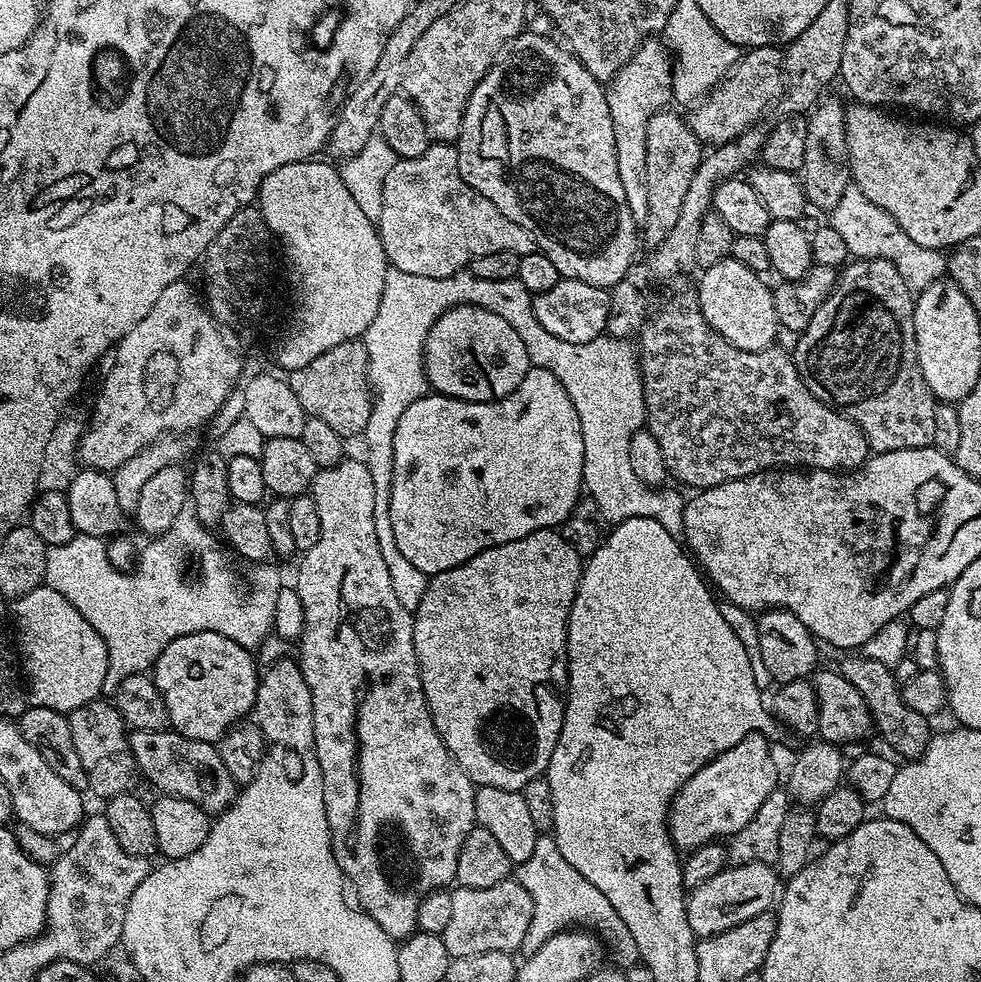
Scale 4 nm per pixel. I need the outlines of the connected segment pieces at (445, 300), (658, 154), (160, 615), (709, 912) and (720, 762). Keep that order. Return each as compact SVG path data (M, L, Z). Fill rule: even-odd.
M392 268L386 274L386 286L382 286L382 302L378 302L378 314L374 314L374 322L364 331L363 342L368 355L368 375L372 389L372 409L370 422L366 422L362 433L364 448L368 451L366 463L370 470L370 478L374 478L374 534L378 534L378 546L382 550L382 558L386 562L386 570L390 570L390 582L394 585L394 594L406 610L415 613L418 602L422 602L422 594L426 594L426 586L430 577L418 566L414 566L398 550L398 542L394 542L394 526L390 526L390 486L392 485L392 471L394 470L394 430L398 430L398 418L402 418L406 406L410 402L418 402L418 398L429 395L430 385L428 375L424 372L424 343L430 334L430 326L446 314L454 306L469 304L478 306L482 310L490 310L490 314L498 314L498 318L506 318L514 330L522 338L526 346L528 363L533 368L550 370L558 382L562 382L562 390L570 394L570 402L574 402L574 410L578 410L578 422L582 430L584 443L584 475L583 491L587 499L598 502L598 510L602 510L602 518L609 525L615 526L626 522L630 518L654 518L654 522L662 522L670 534L679 537L684 530L685 497L671 492L668 486L650 488L637 478L634 470L630 470L628 447L630 438L635 432L641 431L646 424L646 402L644 401L644 383L640 377L640 362L637 351L632 348L627 339L610 335L599 336L585 344L578 342L562 342L562 338L554 338L550 330L545 330L542 322L534 314L532 293L522 286L518 279L493 282L487 278L478 278L471 270L456 272L446 278L421 278L418 274L406 274L402 270Z
M672 111L655 112L650 122L646 122L646 190L650 210L642 225L642 240L648 246L661 244L666 234L674 230L674 222L678 222L690 178L694 178L702 155L700 140L692 132L687 119Z
M191 503L182 506L182 514L174 522L172 531L147 541L145 548L141 547L138 559L131 570L115 568L108 557L108 545L101 537L76 535L70 542L62 542L62 546L49 548L46 554L46 574L44 584L49 588L58 590L94 630L106 642L108 651L108 669L106 670L106 682L104 692L115 693L122 682L131 676L139 676L147 673L155 665L156 659L174 642L174 638L182 638L186 634L198 634L199 632L213 632L222 634L238 646L249 650L256 647L267 638L268 632L273 631L274 606L278 603L278 594L282 587L280 572L272 565L272 562L264 562L252 572L252 585L243 592L240 588L232 585L232 572L224 561L224 552L220 548L208 548L212 540L208 537L209 529L201 524L195 514ZM191 548L204 548L200 556L206 563L212 564L212 572L208 572L201 578L200 584L191 584L188 576L184 573L184 559L188 556Z
M750 862L749 864L732 864L722 869L710 882L691 889L687 893L688 921L690 930L698 938L717 936L742 922L750 922L758 914L769 911L778 900L778 873L770 864Z
M763 731L746 734L746 738L738 742L738 746L730 746L730 750L718 754L676 791L676 797L670 805L668 827L672 834L672 843L677 849L701 848L703 844L731 838L735 832L742 830L742 826L746 826L746 822L756 817L758 806L762 806L762 802L766 802L766 798L777 791L776 760L772 757L772 748L764 735Z

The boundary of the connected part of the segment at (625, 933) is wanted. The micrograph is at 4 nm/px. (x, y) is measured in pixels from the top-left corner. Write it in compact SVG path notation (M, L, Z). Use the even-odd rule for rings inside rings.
M537 835L530 858L526 858L526 862L515 869L514 878L519 884L526 886L526 894L530 894L534 902L530 930L526 930L522 949L525 957L535 954L546 941L554 938L554 934L583 926L599 934L605 941L608 939L618 959L634 965L639 961L640 955L634 946L634 938L630 938L630 930L626 930L614 906L610 906L606 894L602 894L602 890L597 890L591 882L586 882L586 878L582 878L582 874L578 874L578 870L574 870L574 866L570 866L566 858L562 858L562 850L558 850L551 835Z

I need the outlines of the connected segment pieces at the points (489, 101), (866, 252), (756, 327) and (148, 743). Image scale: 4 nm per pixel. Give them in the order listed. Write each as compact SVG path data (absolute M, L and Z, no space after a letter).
M525 30L507 45L506 51L497 56L496 61L490 66L490 70L478 82L474 94L470 94L470 102L464 111L462 118L462 130L456 141L456 153L458 154L458 166L462 178L482 198L490 198L510 222L518 222L522 230L530 230L537 249L558 266L561 277L566 280L586 282L590 286L598 286L611 290L621 278L632 269L637 259L636 240L638 244L638 226L630 214L630 206L626 206L626 194L622 190L622 181L618 178L618 158L614 150L614 126L610 122L610 106L605 85L582 66L582 62L563 43L555 44L548 36L539 36L536 32Z
M849 186L842 194L838 206L830 209L830 216L830 226L838 230L838 234L842 234L842 242L846 242L849 257L869 260L881 256L894 262L898 274L902 274L902 282L906 282L906 286L911 288L913 293L918 294L934 281L945 279L945 253L918 246L918 242L911 240L902 230L902 226L898 226L898 222L894 222L890 214L886 214L886 210L874 206L874 202L870 202L870 198L862 194L862 190Z
M731 258L714 262L714 266L699 273L700 285L696 288L696 300L706 322L726 342L738 346L738 350L757 352L773 347L777 343L776 332L780 328L776 313L776 298L773 289L763 275L742 266L742 262Z
M135 730L129 735L128 745L139 775L145 776L157 793L186 798L186 802L194 802L194 806L209 814L225 812L238 795L238 785L230 778L215 743L195 740L175 730Z

